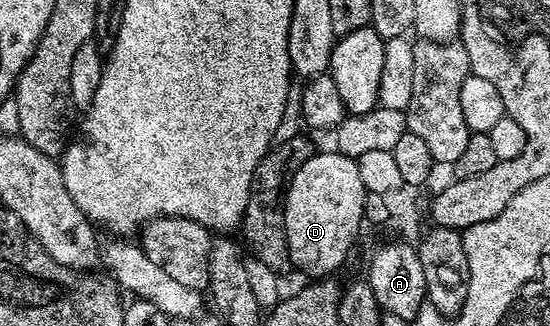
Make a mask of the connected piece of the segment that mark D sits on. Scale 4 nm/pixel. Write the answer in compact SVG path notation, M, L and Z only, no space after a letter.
M337 150L331 152L317 151L294 174L288 184L284 198L284 221L286 222L286 242L288 243L288 258L291 267L301 268L309 272L312 278L328 278L333 275L335 268L344 264L356 235L360 232L360 224L364 219L364 183L358 174L356 160Z

